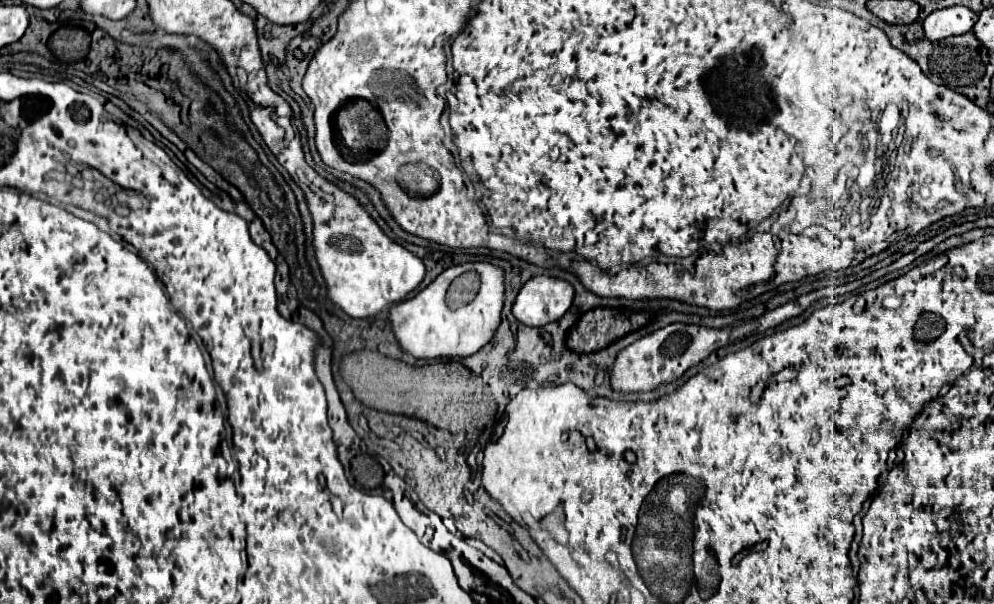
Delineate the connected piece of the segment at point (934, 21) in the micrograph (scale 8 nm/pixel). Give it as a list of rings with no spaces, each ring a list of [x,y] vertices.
[[[952,6],[932,12],[924,22],[924,34],[928,40],[944,40],[950,36],[966,34],[978,22],[978,14],[966,6]]]

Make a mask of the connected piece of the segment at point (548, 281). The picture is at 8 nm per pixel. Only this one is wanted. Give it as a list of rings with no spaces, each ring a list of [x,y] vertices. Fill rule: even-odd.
[[[552,276],[530,278],[516,296],[512,314],[526,326],[546,326],[560,320],[572,306],[570,282]]]

